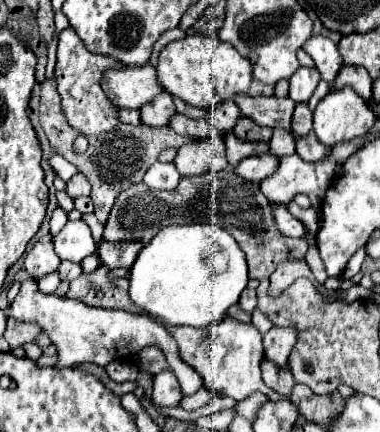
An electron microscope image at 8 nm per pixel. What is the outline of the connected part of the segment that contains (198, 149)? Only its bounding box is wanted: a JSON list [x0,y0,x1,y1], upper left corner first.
[175,137,227,175]

